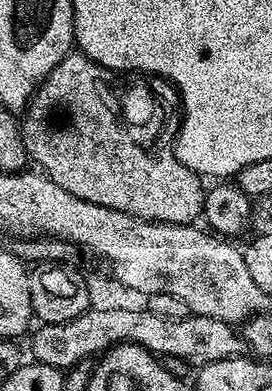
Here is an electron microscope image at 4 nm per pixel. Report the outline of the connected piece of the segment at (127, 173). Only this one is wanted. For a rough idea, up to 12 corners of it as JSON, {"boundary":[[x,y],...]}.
{"boundary":[[75,49],[20,120],[30,160],[83,201],[192,224],[202,176],[115,133],[114,99],[73,127]]}

